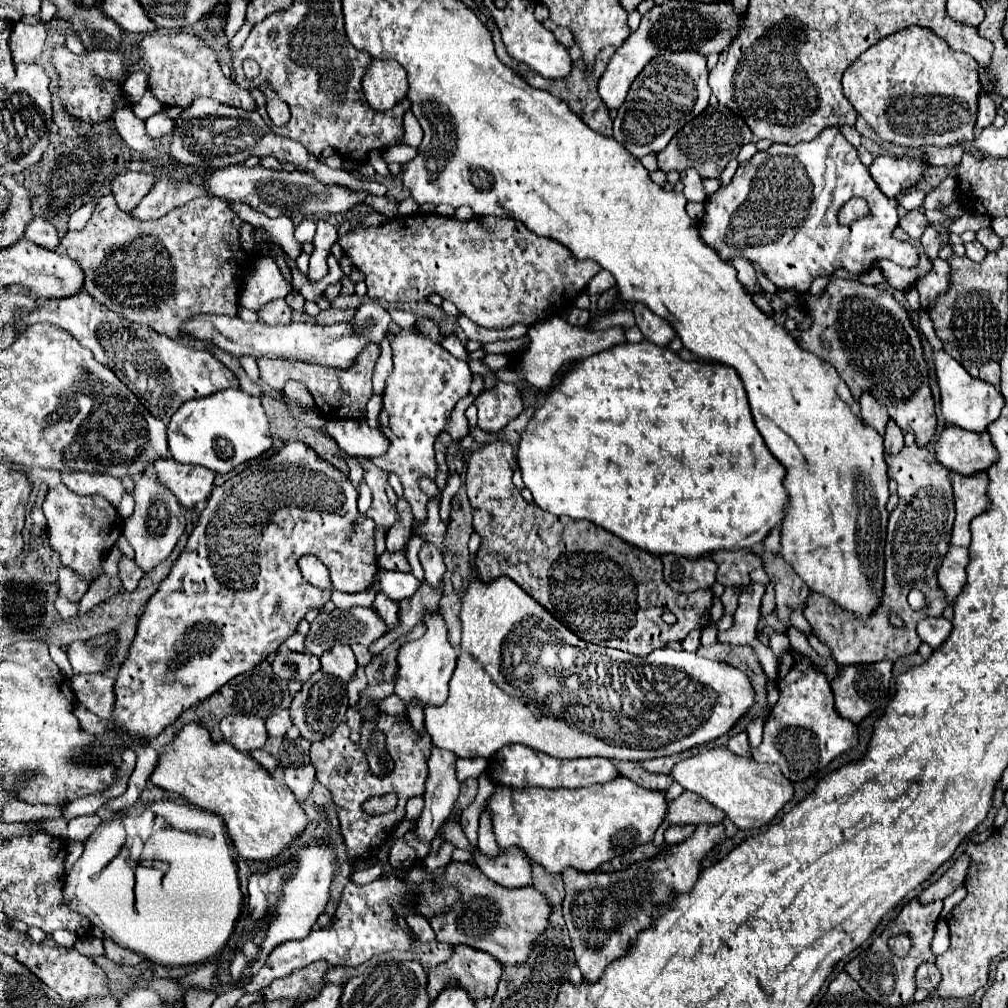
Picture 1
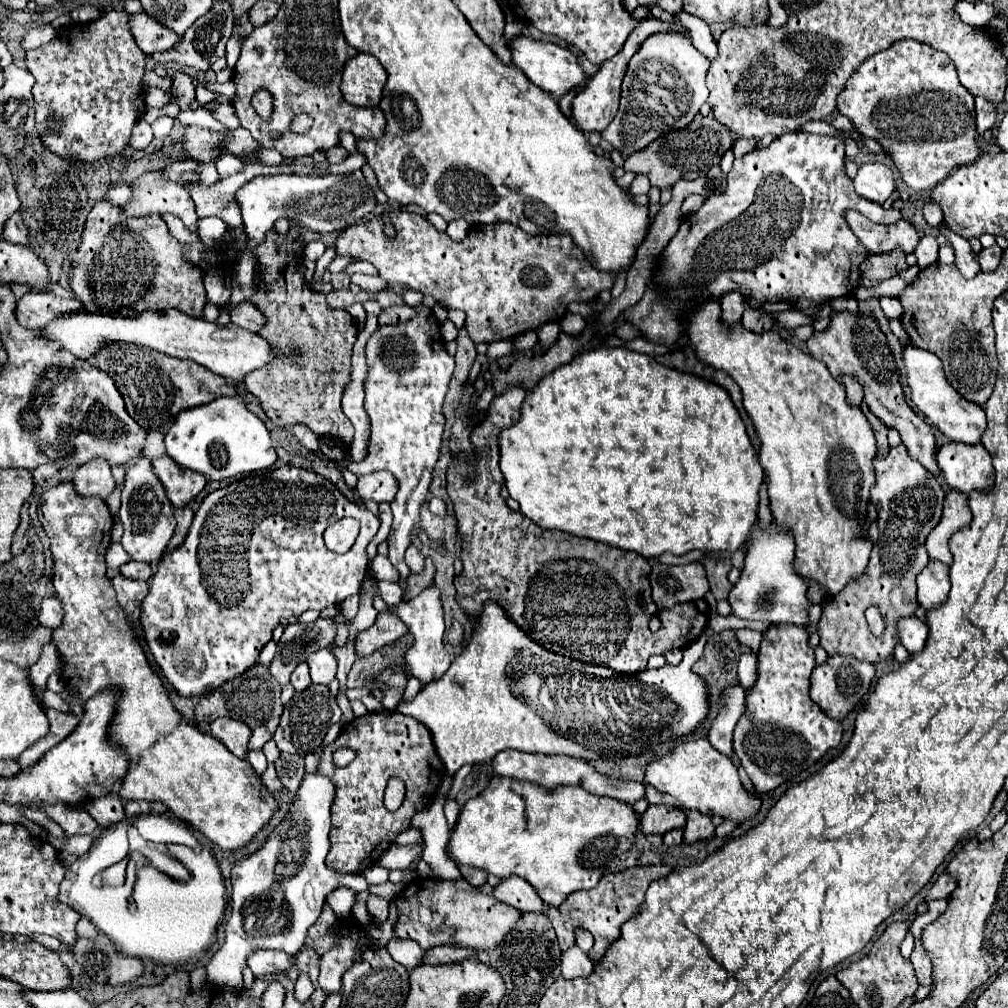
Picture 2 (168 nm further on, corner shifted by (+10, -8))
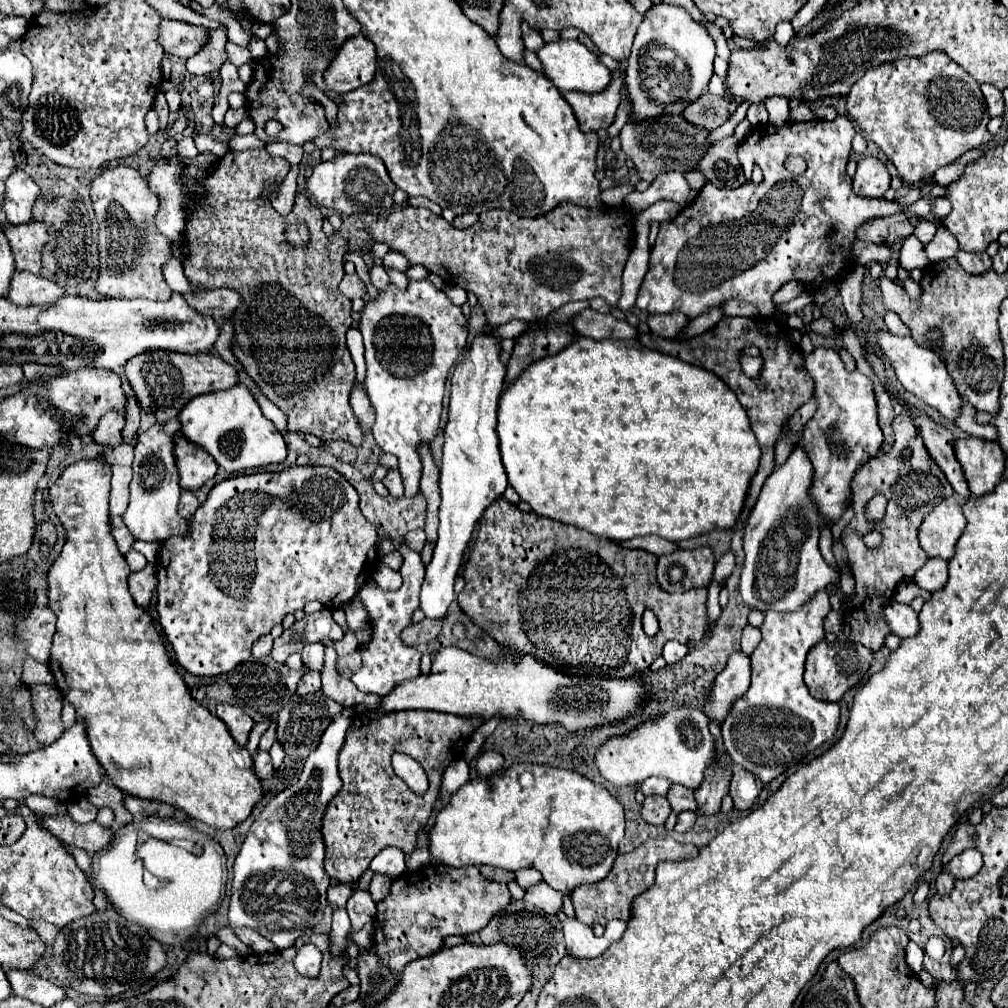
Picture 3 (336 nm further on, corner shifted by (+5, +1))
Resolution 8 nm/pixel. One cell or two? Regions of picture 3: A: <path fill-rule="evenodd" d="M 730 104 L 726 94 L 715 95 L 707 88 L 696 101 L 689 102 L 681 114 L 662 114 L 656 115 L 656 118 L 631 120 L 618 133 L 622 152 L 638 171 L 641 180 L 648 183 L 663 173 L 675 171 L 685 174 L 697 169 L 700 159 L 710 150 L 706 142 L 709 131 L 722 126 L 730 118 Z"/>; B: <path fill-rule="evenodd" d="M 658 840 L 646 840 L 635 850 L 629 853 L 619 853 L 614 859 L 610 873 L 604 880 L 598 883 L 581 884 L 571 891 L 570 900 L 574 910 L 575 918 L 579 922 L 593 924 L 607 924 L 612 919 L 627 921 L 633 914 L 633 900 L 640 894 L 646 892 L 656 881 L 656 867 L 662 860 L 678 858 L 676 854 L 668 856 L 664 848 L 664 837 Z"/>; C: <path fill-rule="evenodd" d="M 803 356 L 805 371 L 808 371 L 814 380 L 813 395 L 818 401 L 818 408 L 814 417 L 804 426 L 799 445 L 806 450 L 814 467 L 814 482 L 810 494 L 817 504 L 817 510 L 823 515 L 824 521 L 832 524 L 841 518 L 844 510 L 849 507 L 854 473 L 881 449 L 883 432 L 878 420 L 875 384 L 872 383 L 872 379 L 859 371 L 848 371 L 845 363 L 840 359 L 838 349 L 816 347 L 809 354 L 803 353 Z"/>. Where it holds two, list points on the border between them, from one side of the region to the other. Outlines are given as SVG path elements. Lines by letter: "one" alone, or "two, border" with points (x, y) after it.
A: two, border (680, 115), (686, 121), (708, 131)
B: one
C: one

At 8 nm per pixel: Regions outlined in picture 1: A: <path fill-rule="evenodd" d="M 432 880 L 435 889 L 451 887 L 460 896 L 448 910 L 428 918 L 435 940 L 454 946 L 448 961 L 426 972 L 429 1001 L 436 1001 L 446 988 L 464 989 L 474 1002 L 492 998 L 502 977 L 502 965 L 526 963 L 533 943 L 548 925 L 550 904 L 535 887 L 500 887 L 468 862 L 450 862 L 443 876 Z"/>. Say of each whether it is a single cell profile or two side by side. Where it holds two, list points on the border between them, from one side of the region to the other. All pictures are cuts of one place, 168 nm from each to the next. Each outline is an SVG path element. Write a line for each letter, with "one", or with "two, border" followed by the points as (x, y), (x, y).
A: two, border (454, 946), (456, 944), (472, 946), (492, 955), (502, 964)

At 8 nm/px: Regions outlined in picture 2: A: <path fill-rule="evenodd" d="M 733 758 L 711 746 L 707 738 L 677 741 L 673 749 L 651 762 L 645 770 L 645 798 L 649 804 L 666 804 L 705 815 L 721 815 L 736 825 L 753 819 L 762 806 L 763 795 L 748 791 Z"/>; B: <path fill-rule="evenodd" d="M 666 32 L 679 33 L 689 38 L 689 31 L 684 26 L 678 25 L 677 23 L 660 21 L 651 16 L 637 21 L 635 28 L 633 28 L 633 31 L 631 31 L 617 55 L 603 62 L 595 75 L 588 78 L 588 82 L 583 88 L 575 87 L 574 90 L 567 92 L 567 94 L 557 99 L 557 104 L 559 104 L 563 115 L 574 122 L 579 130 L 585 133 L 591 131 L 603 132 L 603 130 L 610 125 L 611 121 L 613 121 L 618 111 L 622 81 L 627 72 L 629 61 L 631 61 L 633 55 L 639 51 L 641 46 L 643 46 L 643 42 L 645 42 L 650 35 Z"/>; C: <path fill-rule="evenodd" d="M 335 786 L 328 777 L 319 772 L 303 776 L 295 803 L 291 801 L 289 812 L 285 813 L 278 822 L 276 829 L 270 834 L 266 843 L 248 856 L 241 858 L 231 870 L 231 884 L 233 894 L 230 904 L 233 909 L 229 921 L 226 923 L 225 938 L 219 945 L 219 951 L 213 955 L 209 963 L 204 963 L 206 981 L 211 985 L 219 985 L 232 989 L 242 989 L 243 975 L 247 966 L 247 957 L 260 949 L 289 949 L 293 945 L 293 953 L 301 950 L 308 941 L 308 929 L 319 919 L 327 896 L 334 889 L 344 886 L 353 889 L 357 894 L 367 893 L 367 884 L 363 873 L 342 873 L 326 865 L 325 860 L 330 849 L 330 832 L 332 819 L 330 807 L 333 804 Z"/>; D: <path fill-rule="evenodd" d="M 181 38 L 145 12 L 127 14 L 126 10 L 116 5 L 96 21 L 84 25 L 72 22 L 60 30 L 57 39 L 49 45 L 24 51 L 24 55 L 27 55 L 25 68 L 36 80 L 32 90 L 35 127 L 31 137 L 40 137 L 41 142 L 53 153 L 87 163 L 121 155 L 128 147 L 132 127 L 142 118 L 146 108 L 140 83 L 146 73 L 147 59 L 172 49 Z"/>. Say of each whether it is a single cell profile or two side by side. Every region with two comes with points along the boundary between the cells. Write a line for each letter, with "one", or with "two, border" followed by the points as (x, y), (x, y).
A: two, border (645, 784), (650, 784), (663, 792), (667, 792), (681, 807)
B: two, border (582, 88), (572, 99), (571, 103), (571, 113), (574, 121)
C: one
D: two, border (129, 14), (127, 18), (129, 32), (136, 45), (148, 57)

